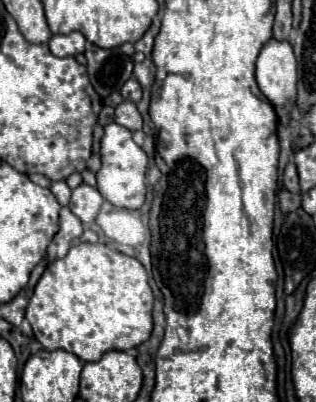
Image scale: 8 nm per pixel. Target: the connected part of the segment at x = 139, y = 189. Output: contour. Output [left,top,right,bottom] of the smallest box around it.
[97,123,147,209]

